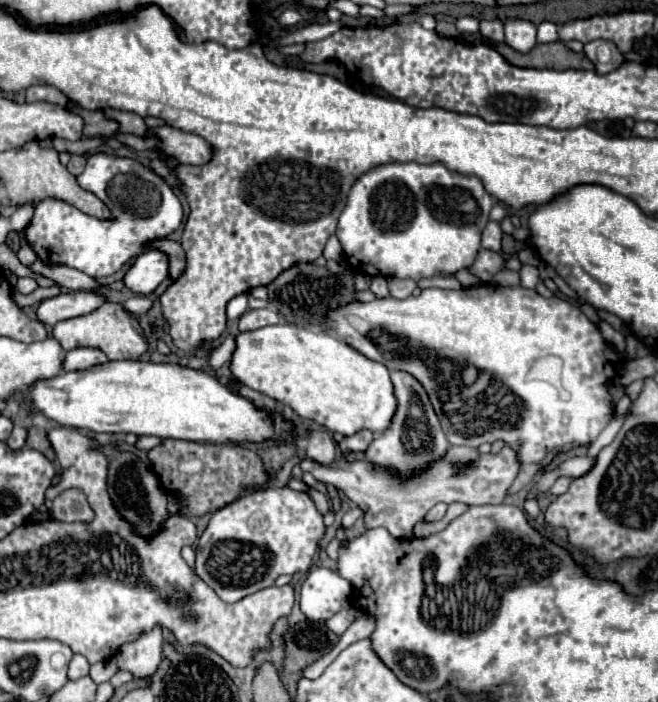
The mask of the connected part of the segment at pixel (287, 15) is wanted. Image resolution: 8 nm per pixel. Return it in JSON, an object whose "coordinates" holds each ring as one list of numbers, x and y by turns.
{"coordinates":[[292,7,287,8,278,18,278,22,282,28,289,28,290,26,296,25,302,21,301,14]]}

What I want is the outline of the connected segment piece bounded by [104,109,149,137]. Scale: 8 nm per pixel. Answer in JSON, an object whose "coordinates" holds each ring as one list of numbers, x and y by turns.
{"coordinates":[[105,109,104,112,108,118,115,119,119,123,119,131,123,133,133,133,133,135,143,137,149,131,143,117,135,113,125,113,125,111,115,111,115,109]]}

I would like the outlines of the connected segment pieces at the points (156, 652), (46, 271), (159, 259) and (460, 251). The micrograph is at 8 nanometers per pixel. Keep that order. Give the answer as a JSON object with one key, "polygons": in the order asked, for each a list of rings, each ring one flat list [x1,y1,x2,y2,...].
{"polygons":[[[159,627,141,635,137,641,123,645,117,653,119,669,129,671,137,679,151,677,163,659,161,645,163,645,163,637]],[[37,259,29,269,41,277,47,277,47,279,59,283,65,289,73,289,73,291,97,289,95,279,91,279,89,275,85,275,77,269,69,269,67,265,49,265,49,263,43,263,41,259]],[[145,249,131,261,123,283,135,295,151,295,167,279,167,255,157,249]],[[389,163,389,165,381,165,375,167,371,171,367,171,365,175,361,175,355,185,349,191,349,199,347,205,339,217,339,225,337,225,337,237,341,241,341,247,345,251,345,257,349,261,349,265,355,271,367,271,367,275,383,275,383,277,399,277,399,279,413,279,413,281,421,281,427,277,445,277,445,275,453,275,461,269,469,267,469,261,473,261,473,257,477,257,477,249,481,249,481,233,485,229,485,225,489,223,489,211,493,207,493,201,489,197,489,193,485,191,483,183,473,177,473,175,461,175,455,171,449,171,443,163]]]}

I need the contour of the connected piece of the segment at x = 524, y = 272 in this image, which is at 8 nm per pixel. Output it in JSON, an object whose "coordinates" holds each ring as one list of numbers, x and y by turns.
{"coordinates":[[525,265,520,270,521,285,527,287,527,289,533,289,539,282,539,271,538,268,533,265]]}

